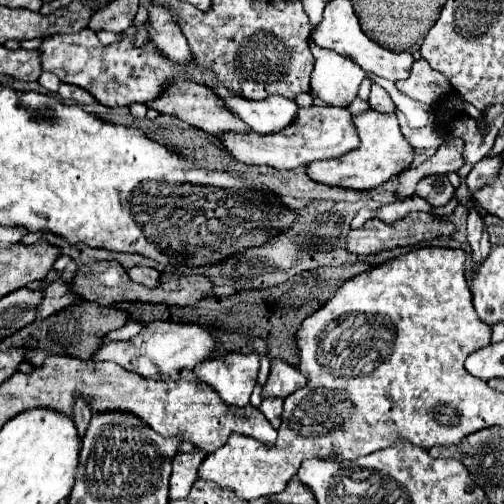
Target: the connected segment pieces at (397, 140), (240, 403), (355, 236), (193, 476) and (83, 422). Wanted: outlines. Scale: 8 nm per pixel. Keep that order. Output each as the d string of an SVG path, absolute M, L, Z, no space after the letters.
M364 111L360 115L352 115L352 123L358 131L360 145L342 157L328 159L328 161L314 161L306 167L306 173L312 181L322 185L338 185L348 189L370 189L378 187L390 177L402 173L414 159L412 147L406 143L406 139L400 133L398 119L394 115L384 115L378 111Z
M228 353L216 361L202 361L196 365L194 373L204 383L212 385L216 393L234 407L246 407L250 403L252 389L258 379L260 357Z
M408 213L404 219L398 219L394 223L384 223L380 219L370 219L366 221L360 229L354 229L348 237L346 237L346 247L350 253L356 255L370 255L370 253L378 253L384 249L394 249L394 247L412 247L418 245L422 241L432 241L436 237L450 237L456 233L456 227L436 215L430 213Z
M204 451L180 453L172 461L172 477L170 477L170 499L184 499L194 481L198 479L198 467L206 459Z
M76 401L74 405L74 425L76 425L76 431L78 431L78 437L82 439L84 433L86 433L86 427L90 423L90 413L88 413L88 407L86 405L80 405L80 401Z

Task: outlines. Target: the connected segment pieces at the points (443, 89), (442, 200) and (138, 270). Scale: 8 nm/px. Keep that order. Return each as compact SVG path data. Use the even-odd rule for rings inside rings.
M424 59L414 61L410 77L406 81L398 81L396 87L400 93L426 105L434 105L440 97L448 95L454 89L452 83L442 73L432 71Z
M442 175L442 177L424 177L416 187L416 195L426 199L434 207L440 207L440 205L446 205L454 197L454 187L446 179L446 175Z
M132 267L128 269L128 277L134 281L134 283L140 283L140 285L148 285L150 289L158 285L160 281L160 273L150 269L150 267Z

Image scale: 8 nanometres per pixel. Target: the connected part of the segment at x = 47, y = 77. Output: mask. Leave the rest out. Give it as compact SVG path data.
M42 73L40 79L38 79L38 83L40 83L44 89L48 89L50 93L56 93L56 91L58 91L58 85L60 85L58 77L52 75L52 73Z

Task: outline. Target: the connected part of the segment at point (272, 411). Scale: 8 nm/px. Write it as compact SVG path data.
M264 399L260 405L260 411L270 421L274 429L280 427L280 415L282 415L282 401L280 399Z

